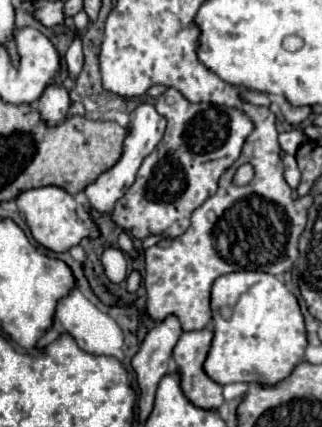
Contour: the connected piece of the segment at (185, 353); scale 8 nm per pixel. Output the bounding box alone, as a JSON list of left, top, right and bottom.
[174,330,224,410]

